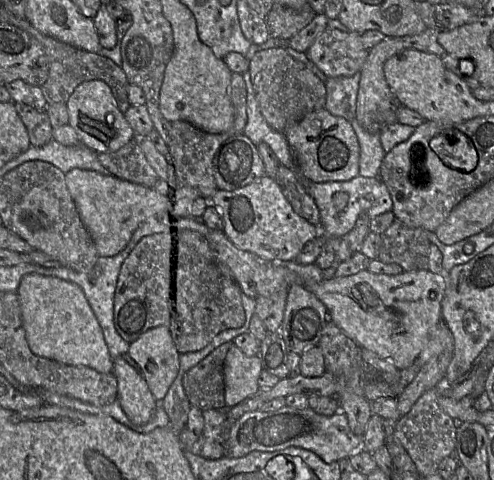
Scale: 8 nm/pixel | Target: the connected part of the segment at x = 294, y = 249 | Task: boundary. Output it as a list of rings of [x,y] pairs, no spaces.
[[[266,175],[234,191],[218,190],[208,200],[221,210],[224,233],[237,248],[273,264],[295,261],[304,245],[319,234],[318,227],[293,211],[275,179]]]

